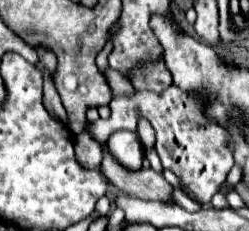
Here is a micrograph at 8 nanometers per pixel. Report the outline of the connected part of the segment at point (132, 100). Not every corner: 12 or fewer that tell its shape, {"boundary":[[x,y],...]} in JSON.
{"boundary":[[115,96],[111,118],[89,124],[105,144],[145,116],[163,168],[209,204],[233,168],[227,132],[203,100]]}

